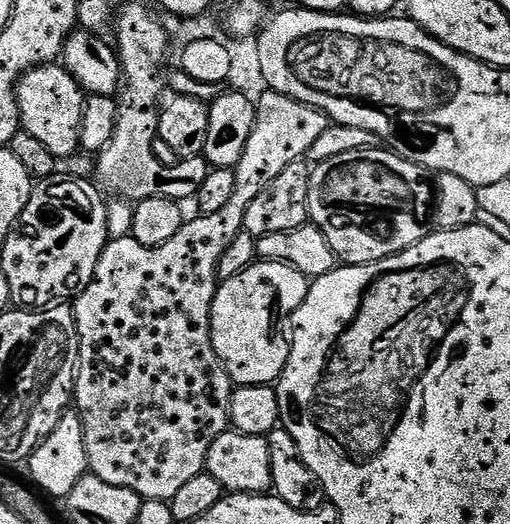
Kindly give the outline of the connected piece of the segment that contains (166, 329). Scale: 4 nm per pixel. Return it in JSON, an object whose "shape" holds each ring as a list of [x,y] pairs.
{"shape":[[[271,89],[263,92],[263,96],[258,98],[255,105],[257,107],[255,128],[251,128],[251,137],[247,139],[247,148],[243,148],[243,156],[233,170],[235,196],[231,196],[231,200],[227,200],[227,204],[223,208],[219,208],[219,212],[198,213],[197,218],[190,217],[185,225],[179,228],[179,232],[175,232],[175,236],[171,236],[171,240],[167,240],[167,244],[144,246],[132,236],[114,237],[106,242],[105,251],[99,256],[99,264],[95,264],[95,276],[91,280],[91,284],[87,284],[87,288],[81,291],[72,303],[73,319],[77,325],[77,335],[81,345],[81,359],[77,362],[77,383],[73,385],[73,402],[75,403],[75,413],[81,417],[83,444],[89,461],[88,469],[95,476],[99,476],[99,480],[104,480],[107,484],[115,484],[115,488],[131,488],[131,492],[135,492],[147,502],[168,503],[175,496],[175,492],[179,492],[179,488],[183,488],[183,484],[188,484],[194,476],[206,473],[205,461],[211,444],[215,444],[215,440],[219,440],[219,436],[223,436],[223,432],[230,429],[229,409],[235,383],[229,377],[229,372],[221,357],[215,352],[211,340],[211,308],[219,285],[217,276],[219,260],[223,260],[223,252],[227,252],[227,248],[231,248],[231,240],[235,240],[235,236],[243,233],[247,208],[251,208],[251,200],[255,200],[255,196],[259,196],[259,192],[263,192],[263,188],[267,188],[267,184],[271,184],[271,180],[275,180],[275,176],[279,176],[279,172],[283,172],[283,168],[302,161],[308,155],[311,144],[315,144],[315,139],[331,124],[329,117],[322,110],[317,110],[314,106],[308,106],[291,96],[283,96]]]}

